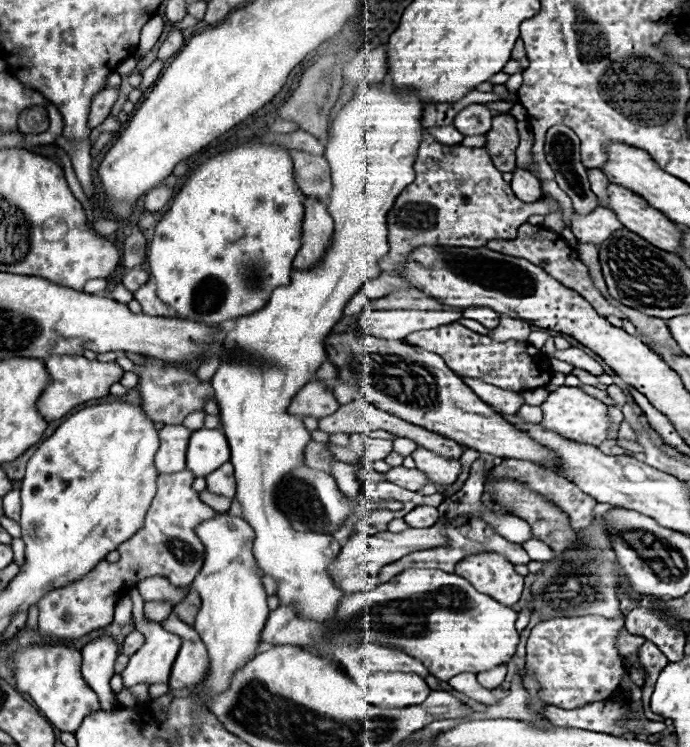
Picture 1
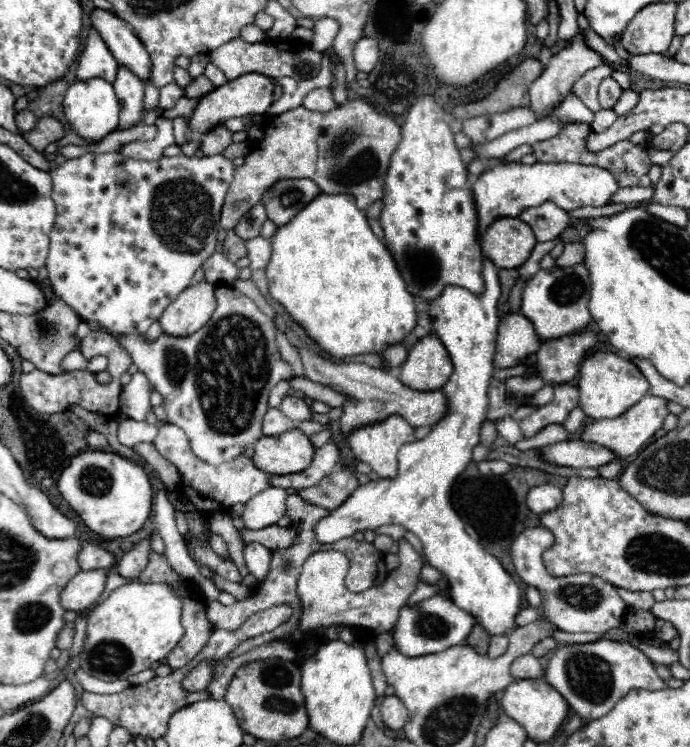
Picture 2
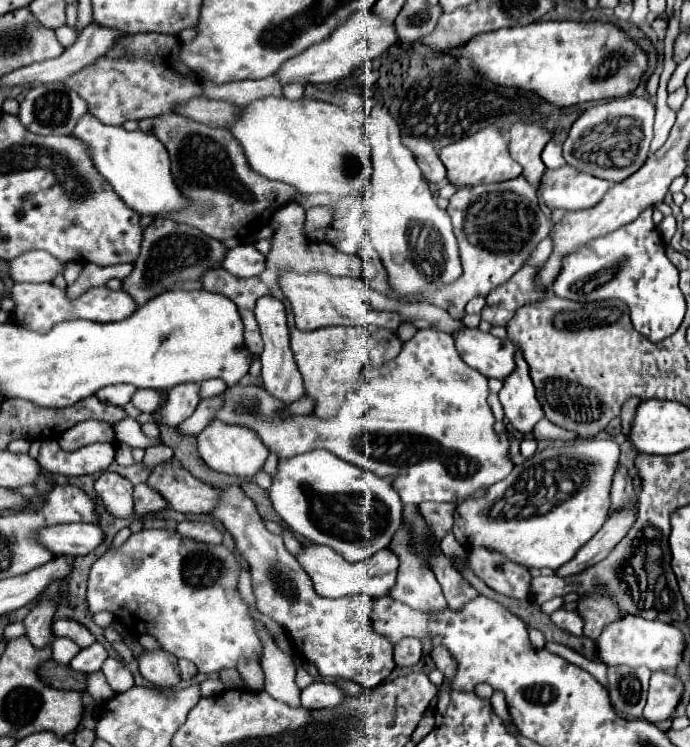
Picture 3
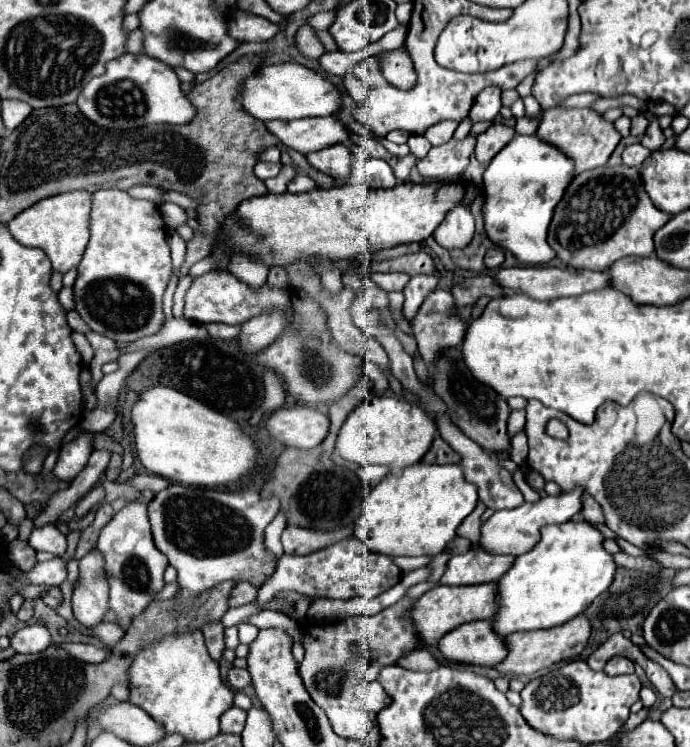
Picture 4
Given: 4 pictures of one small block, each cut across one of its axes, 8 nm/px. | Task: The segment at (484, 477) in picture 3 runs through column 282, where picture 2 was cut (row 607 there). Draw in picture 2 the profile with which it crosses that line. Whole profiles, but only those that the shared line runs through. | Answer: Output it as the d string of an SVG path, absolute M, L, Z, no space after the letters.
M446 578L440 580L440 590L436 596L422 600L420 604L416 604L414 608L404 606L404 610L398 616L396 626L392 628L392 636L394 636L394 644L396 648L414 658L414 656L426 656L426 654L434 654L434 652L442 652L450 646L456 646L460 642L464 642L468 638L468 634L474 628L474 618L470 614L466 614L464 610L460 610L452 600L448 600L444 596L446 592Z

